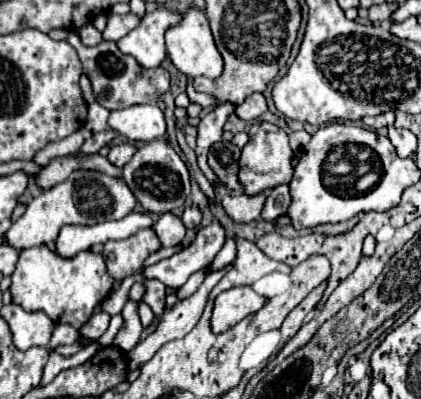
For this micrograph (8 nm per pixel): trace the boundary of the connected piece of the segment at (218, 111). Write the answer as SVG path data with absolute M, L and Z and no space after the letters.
M223 102L223 104L217 104L207 116L201 118L201 124L199 124L199 134L197 134L197 160L199 160L199 168L203 170L203 174L207 176L209 182L213 182L215 186L219 188L225 188L221 184L221 180L217 176L213 176L213 170L209 168L207 164L207 152L209 148L221 140L221 134L223 134L223 124L227 122L229 114L235 110L235 104L229 104L229 102Z

